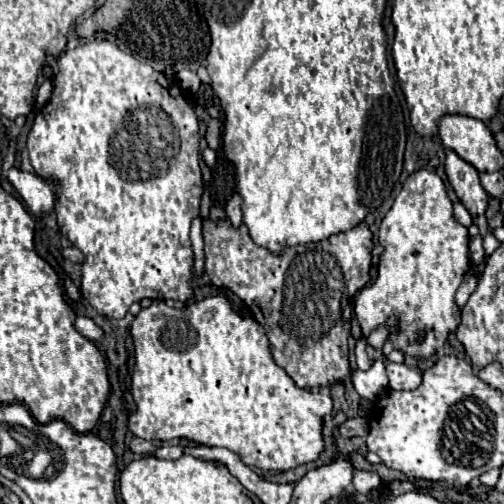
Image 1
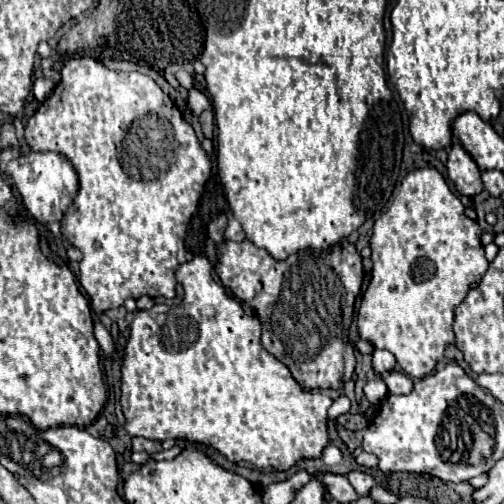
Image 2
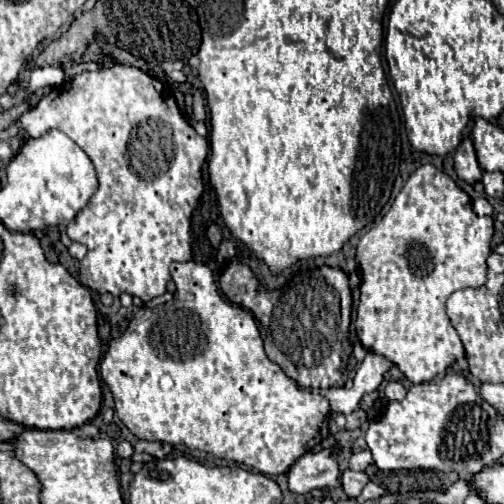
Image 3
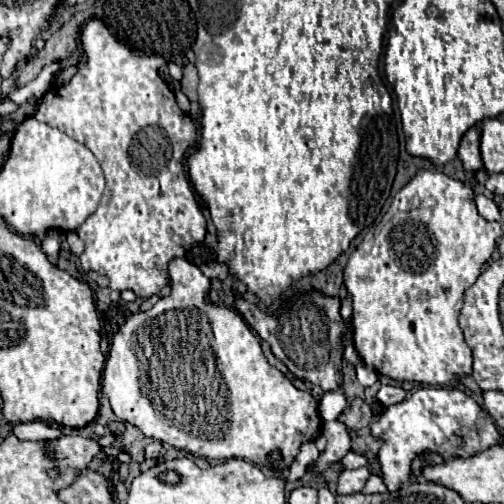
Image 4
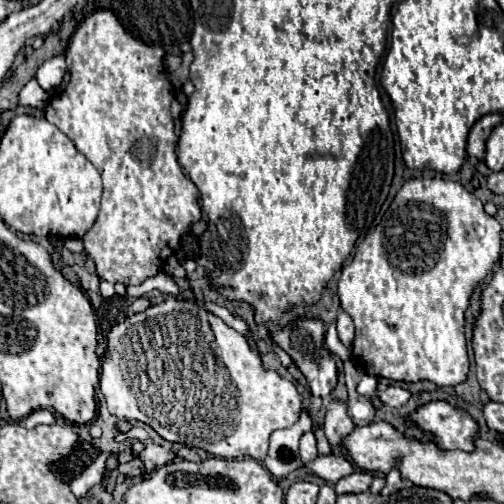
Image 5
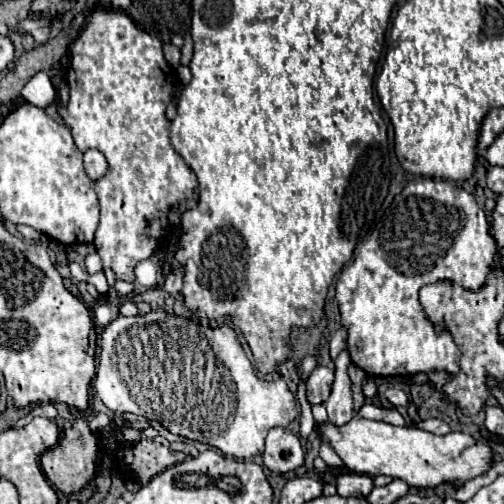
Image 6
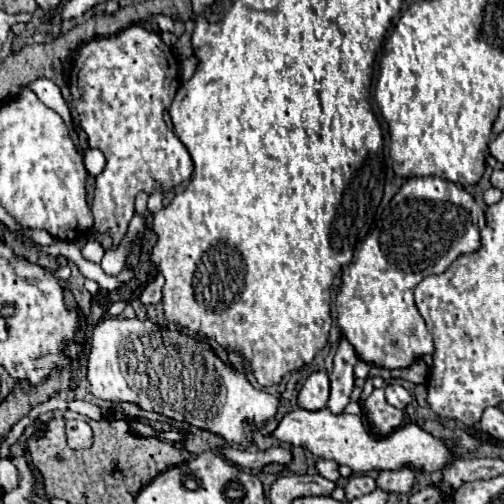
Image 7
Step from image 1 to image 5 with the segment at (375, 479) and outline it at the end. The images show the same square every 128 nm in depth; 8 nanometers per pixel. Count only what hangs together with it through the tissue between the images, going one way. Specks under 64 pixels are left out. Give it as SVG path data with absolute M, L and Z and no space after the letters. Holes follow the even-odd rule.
M356 470L350 476L344 476L336 482L336 494L348 494L348 492L366 492L372 484L374 474L372 472L364 472L364 470Z

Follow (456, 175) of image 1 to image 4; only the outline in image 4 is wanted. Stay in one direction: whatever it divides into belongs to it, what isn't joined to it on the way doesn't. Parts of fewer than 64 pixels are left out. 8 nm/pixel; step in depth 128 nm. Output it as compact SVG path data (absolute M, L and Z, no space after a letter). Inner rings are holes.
M478 126L470 128L458 148L458 156L462 160L462 166L466 172L476 174L482 168L482 160L480 160L480 130Z

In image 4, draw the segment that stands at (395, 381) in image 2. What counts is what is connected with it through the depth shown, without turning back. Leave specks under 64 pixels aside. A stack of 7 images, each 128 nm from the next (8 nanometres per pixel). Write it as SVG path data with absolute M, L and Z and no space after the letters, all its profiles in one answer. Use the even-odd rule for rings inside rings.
M382 386L378 390L378 400L384 404L384 406L392 406L392 404L398 404L406 398L406 392L404 388L396 388L396 386Z

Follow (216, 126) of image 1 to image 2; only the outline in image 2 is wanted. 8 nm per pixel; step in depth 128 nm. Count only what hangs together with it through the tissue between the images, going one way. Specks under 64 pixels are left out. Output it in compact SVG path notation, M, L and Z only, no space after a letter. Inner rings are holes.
M204 110L204 112L198 116L198 120L200 120L200 124L202 124L204 136L212 140L212 136L214 136L214 112L212 112L212 110Z

